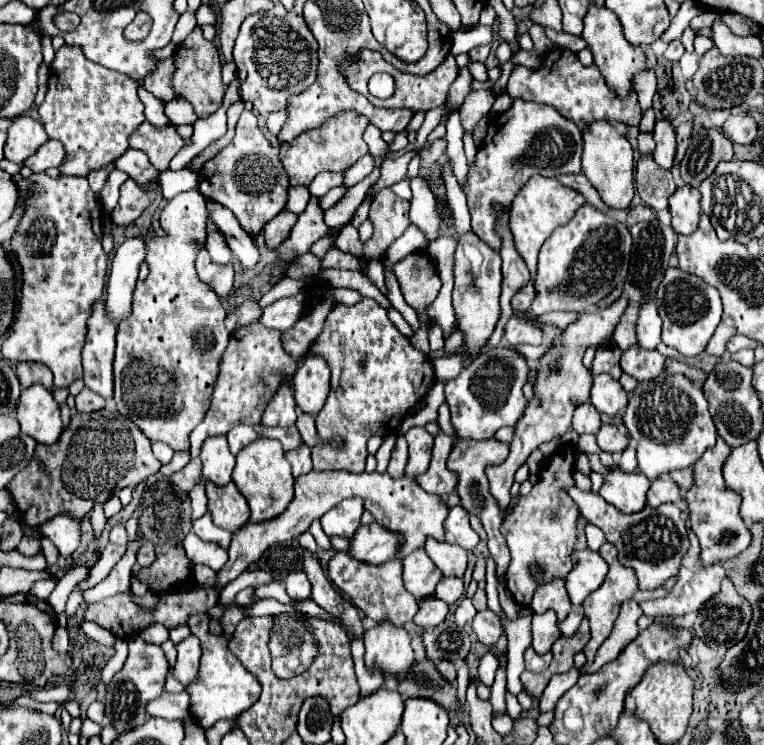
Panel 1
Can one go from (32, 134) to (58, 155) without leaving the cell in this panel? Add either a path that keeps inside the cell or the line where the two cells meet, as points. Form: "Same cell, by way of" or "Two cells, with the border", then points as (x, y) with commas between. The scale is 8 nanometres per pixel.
Two cells, with the border (23, 165), (24, 160), (27, 160), (49, 139)

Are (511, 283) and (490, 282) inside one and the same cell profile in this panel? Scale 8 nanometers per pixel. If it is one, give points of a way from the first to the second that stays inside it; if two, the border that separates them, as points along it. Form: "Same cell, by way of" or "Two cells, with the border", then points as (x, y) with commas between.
Two cells, with the border (485, 347), (486, 343), (488, 342), (489, 338), (494, 332), (494, 329), (501, 314), (499, 299), (501, 296), (503, 277), (501, 273), (500, 253)

